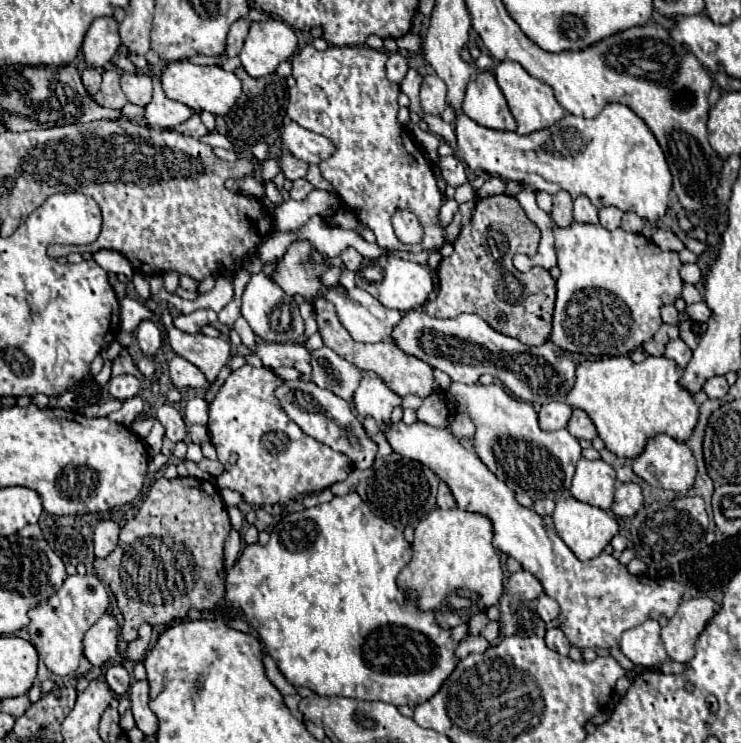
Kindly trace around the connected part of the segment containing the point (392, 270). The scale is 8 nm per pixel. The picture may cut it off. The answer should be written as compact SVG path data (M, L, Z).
M380 257L380 259L376 259L376 265L380 265L384 269L384 279L374 283L374 281L366 281L362 277L362 273L358 273L356 283L358 283L360 289L374 295L384 307L396 309L396 311L402 311L402 313L412 311L412 309L426 303L426 299L428 299L428 295L432 293L434 287L432 287L432 279L430 279L428 271L424 269L424 265L404 261L404 259L396 259L396 257Z

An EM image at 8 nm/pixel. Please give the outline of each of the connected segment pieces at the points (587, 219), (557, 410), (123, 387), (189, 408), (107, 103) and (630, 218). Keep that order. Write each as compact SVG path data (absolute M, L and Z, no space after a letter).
M586 197L574 199L574 221L576 223L592 223L592 225L600 223L598 221L598 211L590 203L590 199L586 199Z
M552 401L542 405L540 413L538 413L538 423L542 431L556 431L556 429L564 429L568 419L572 415L572 407L564 401Z
M118 375L118 377L110 379L108 391L110 391L112 397L116 397L120 401L126 401L126 399L138 395L140 381L134 375Z
M194 397L186 403L186 409L184 409L184 415L188 419L190 425L206 425L208 421L208 413L204 413L204 399L202 397Z
M106 71L104 73L104 79L102 79L102 87L100 91L94 95L94 101L98 105L104 105L104 107L110 107L110 109L122 109L128 99L126 95L122 93L120 89L120 83L118 83L118 73L116 71Z
M626 213L624 217L622 217L622 229L624 231L630 231L630 233L642 233L642 229L644 229L644 221L636 215L636 213Z

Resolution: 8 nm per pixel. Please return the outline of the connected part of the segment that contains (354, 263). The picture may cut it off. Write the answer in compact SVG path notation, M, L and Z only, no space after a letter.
M348 247L348 249L344 249L342 251L342 255L340 255L340 259L344 261L344 265L346 265L346 269L350 269L350 271L356 271L358 267L360 267L360 263L362 263L362 255L354 249L354 247Z

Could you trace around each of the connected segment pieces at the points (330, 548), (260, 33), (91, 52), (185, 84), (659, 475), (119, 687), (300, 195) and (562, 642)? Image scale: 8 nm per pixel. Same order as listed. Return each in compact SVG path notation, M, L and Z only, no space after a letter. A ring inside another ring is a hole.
M352 491L344 497L334 497L330 503L318 503L310 509L304 509L302 513L284 515L272 527L270 541L266 545L260 545L260 543L246 545L246 549L242 551L242 555L234 563L234 567L230 567L226 571L226 585L224 585L226 593L224 593L222 607L226 613L232 609L238 609L240 615L246 617L246 621L258 631L260 639L266 643L270 655L274 657L278 669L282 671L282 675L286 677L286 681L290 685L310 687L318 695L342 695L342 697L384 701L384 703L394 703L396 707L408 705L414 709L416 703L424 703L426 699L430 699L440 689L440 685L450 675L450 671L456 667L456 657L452 651L456 643L452 641L450 631L446 631L434 623L434 615L430 615L426 611L418 611L414 601L406 593L402 593L400 587L396 585L396 577L410 563L410 557L412 557L412 547L404 539L404 535L392 523L386 523L384 519L376 517L370 511L370 507L360 499L360 495L356 491Z
M268 19L252 23L244 47L240 51L240 61L250 77L264 77L274 73L278 65L292 57L298 47L294 31L278 19Z
M98 17L84 37L82 53L88 65L102 67L104 63L112 61L120 45L122 41L118 35L118 21L114 17Z
M174 61L174 63L164 65L160 71L160 85L168 99L180 101L180 103L192 107L196 113L210 111L214 115L224 115L226 111L230 111L230 107L236 103L236 99L240 95L240 79L234 73L224 71L218 65L200 67L190 61Z
M656 435L648 439L644 451L636 459L632 459L632 469L638 477L642 477L652 487L672 489L676 493L686 493L696 479L696 463L690 447L686 447L686 443L672 439L670 435Z
M120 663L110 665L108 671L106 671L106 675L104 675L104 679L106 679L108 687L116 695L126 695L126 691L130 689L130 675L128 675L128 671Z
M299 178L293 182L293 187L289 191L290 198L301 201L306 199L308 193L310 193L314 187L305 178Z
M560 627L548 629L548 633L546 633L546 645L548 645L550 649L558 651L560 655L568 655L568 651L570 651L570 643L568 643L568 639L566 639L566 635L562 633Z

